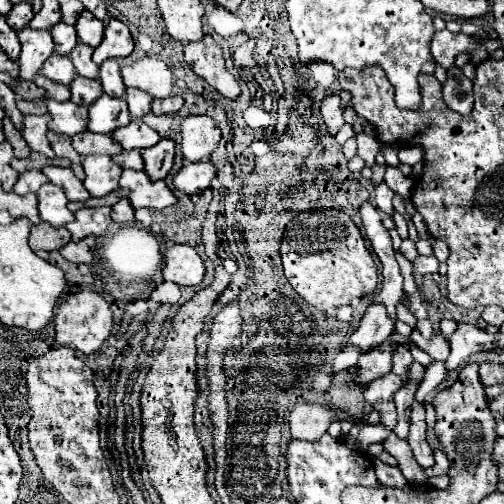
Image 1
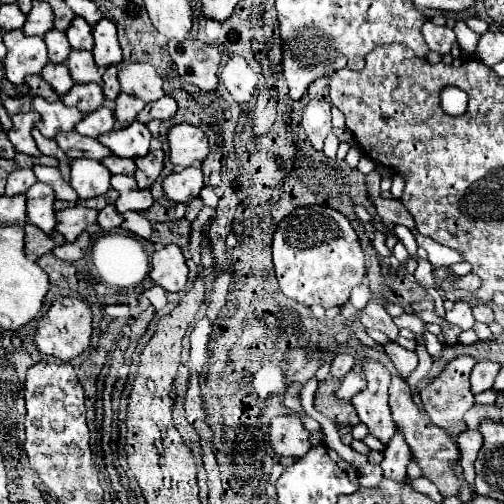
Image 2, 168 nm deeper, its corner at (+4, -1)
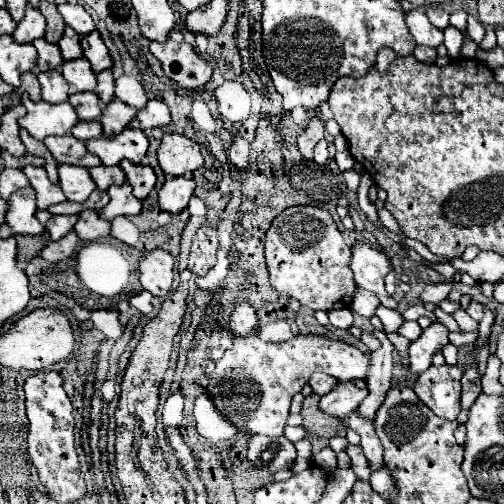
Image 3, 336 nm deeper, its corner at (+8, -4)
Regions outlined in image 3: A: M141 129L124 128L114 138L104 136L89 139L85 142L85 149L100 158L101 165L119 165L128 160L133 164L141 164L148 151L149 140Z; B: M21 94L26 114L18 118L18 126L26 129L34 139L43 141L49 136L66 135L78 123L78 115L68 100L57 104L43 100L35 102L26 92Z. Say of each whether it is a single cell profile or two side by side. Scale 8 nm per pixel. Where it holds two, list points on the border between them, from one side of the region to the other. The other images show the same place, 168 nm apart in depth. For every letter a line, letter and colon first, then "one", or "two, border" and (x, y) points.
A: one
B: one

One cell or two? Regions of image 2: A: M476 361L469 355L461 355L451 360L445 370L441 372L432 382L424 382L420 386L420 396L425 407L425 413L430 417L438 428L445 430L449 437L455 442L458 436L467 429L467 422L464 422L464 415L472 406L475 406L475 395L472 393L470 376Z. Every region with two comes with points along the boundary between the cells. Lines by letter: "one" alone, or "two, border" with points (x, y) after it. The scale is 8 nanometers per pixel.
A: one

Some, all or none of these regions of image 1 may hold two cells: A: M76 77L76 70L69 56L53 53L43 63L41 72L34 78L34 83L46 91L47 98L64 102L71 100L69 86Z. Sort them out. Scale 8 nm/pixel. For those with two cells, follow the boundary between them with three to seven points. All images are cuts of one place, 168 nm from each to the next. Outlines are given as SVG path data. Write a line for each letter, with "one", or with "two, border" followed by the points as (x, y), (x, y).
A: two, border (39, 73), (54, 80), (68, 86)

